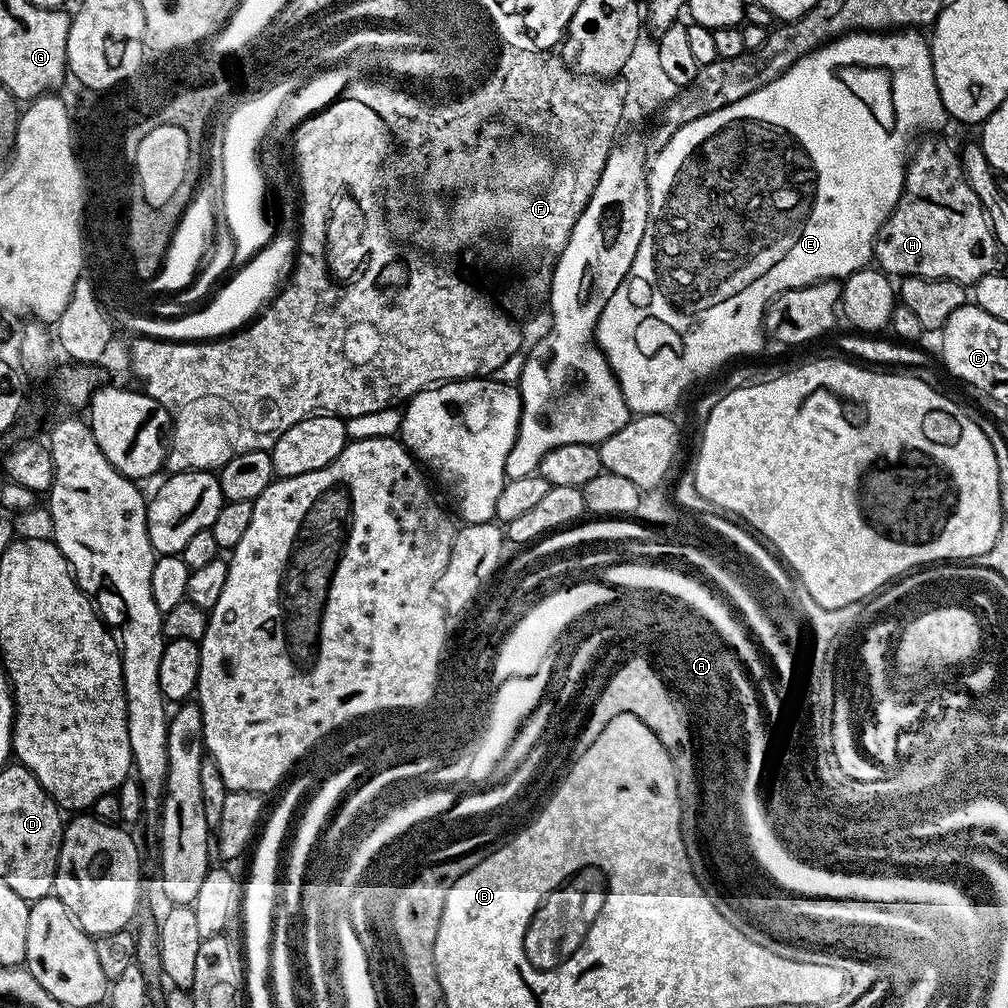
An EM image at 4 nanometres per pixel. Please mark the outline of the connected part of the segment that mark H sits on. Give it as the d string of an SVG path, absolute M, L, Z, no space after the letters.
M928 134L920 145L915 145L904 170L902 194L876 236L874 260L880 271L892 278L921 276L931 280L953 280L971 286L978 278L1001 271L1002 253L992 233L988 214L982 202L978 202L978 194L974 194L974 190L970 190L970 182L966 182L959 151L940 138L939 135Z

